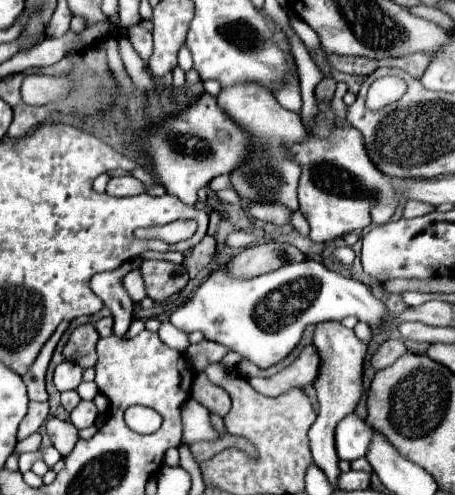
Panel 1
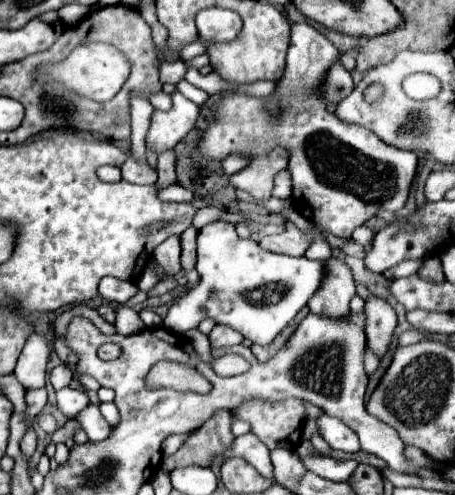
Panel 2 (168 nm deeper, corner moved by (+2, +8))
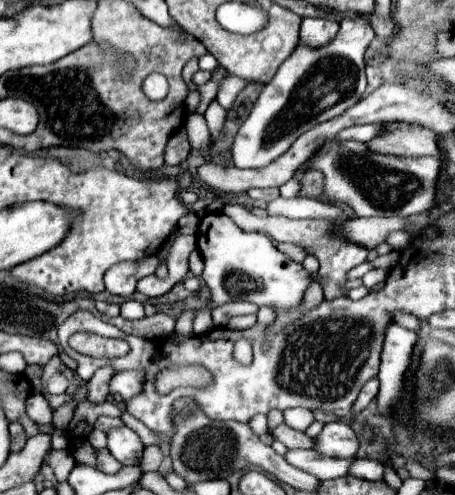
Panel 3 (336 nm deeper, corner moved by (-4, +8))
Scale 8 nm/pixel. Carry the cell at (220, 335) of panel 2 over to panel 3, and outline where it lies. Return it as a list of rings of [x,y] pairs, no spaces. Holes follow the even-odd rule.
[[[246,314],[246,316],[236,316],[228,322],[230,330],[246,330],[256,322],[256,314]]]

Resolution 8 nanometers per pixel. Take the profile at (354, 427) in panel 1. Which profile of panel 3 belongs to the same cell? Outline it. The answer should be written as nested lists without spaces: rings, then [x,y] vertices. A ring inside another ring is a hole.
[[[330,422],[324,426],[322,434],[314,438],[314,450],[324,458],[352,460],[358,450],[358,436],[350,424]]]

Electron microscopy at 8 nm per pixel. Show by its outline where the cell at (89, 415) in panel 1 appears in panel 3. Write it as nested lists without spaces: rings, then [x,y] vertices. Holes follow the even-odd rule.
[[[126,426],[112,428],[108,432],[108,450],[118,462],[132,466],[132,464],[138,464],[142,460],[144,442],[140,440],[140,436],[134,430],[130,430]]]

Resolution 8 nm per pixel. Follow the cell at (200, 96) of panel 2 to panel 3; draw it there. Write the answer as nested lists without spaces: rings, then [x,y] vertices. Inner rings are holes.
[[[214,100],[214,102],[208,106],[204,118],[206,118],[206,122],[208,122],[208,130],[210,130],[212,140],[216,140],[218,134],[222,132],[222,128],[224,128],[224,122],[226,122],[226,110]]]

